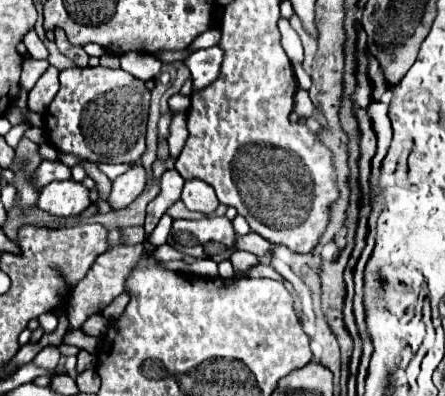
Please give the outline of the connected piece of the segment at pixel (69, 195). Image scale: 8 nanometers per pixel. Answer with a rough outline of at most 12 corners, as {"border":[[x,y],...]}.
{"border":[[74,180],[42,188],[38,208],[56,216],[78,216],[90,190]]}

